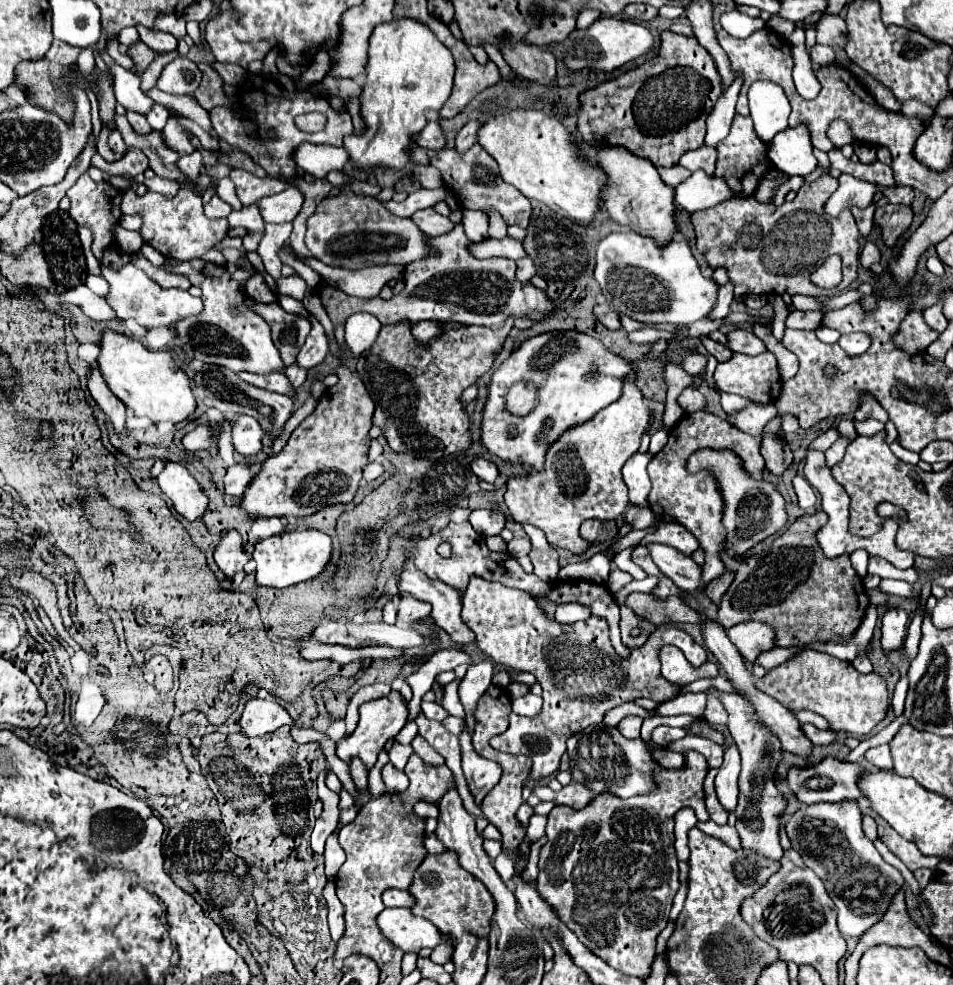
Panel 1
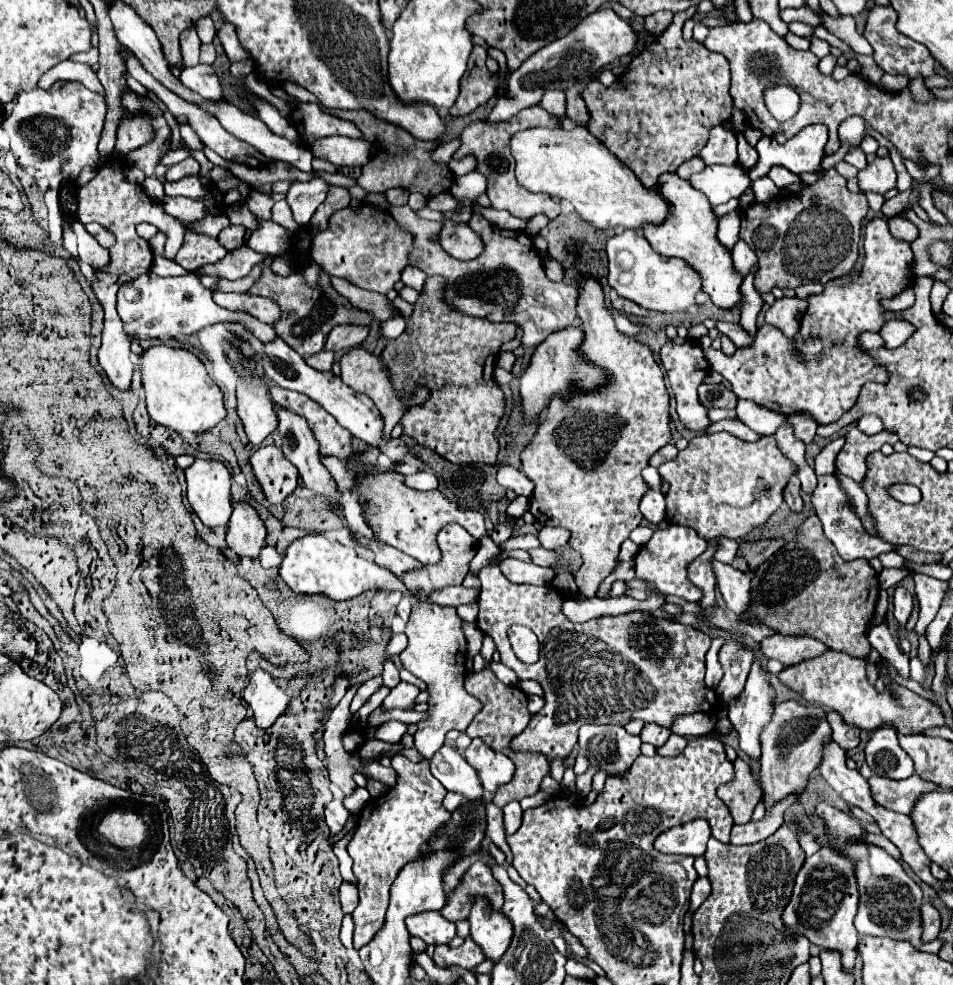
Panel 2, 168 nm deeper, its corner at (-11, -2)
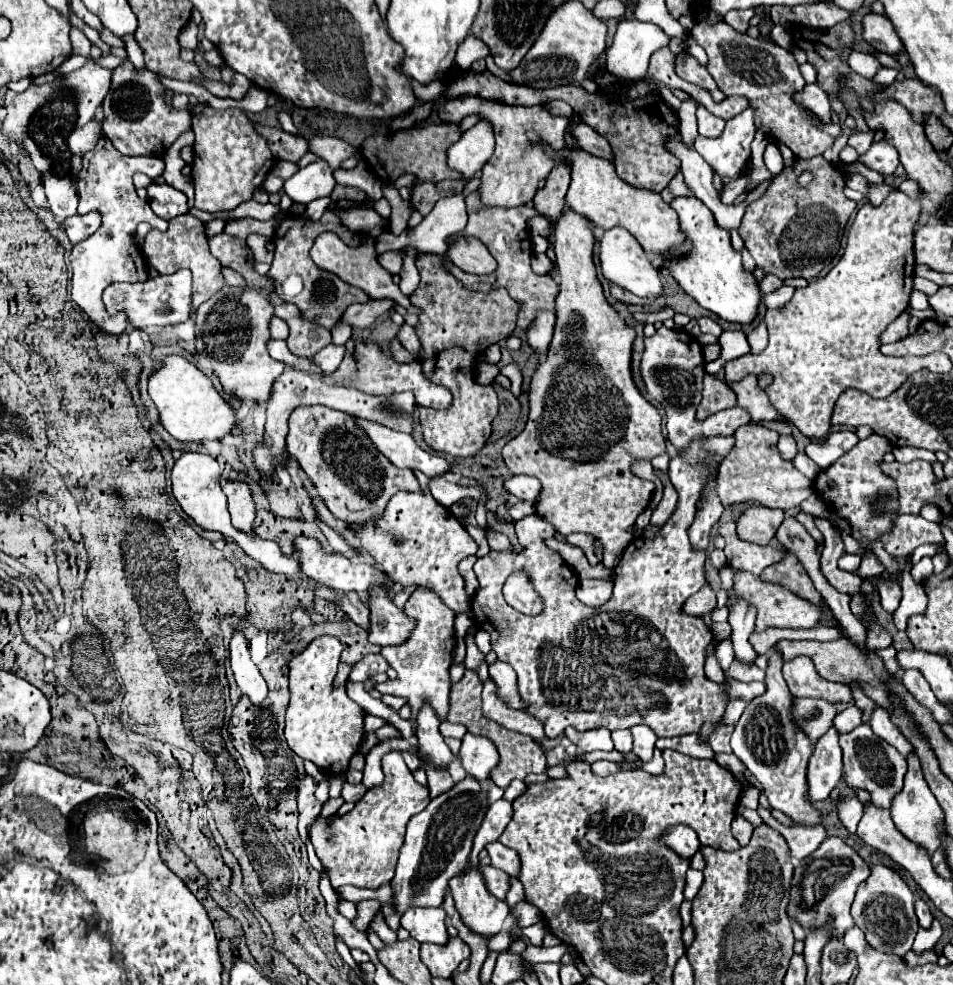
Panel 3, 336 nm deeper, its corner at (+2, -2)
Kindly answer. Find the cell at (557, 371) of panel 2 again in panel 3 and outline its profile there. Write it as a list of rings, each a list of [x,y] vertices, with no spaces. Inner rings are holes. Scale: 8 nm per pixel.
[[[538,312],[538,316],[534,318],[534,324],[530,324],[530,328],[526,330],[528,344],[538,354],[546,352],[546,348],[550,344],[550,336],[554,332],[554,322],[556,322],[554,312]]]

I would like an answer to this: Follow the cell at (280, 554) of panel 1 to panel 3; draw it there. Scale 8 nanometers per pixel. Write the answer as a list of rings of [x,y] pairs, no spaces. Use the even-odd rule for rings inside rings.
[[[296,538],[296,550],[300,554],[300,564],[302,564],[302,572],[306,576],[310,576],[312,580],[316,580],[318,584],[326,584],[328,588],[334,590],[356,590],[356,592],[366,592],[372,584],[388,584],[392,588],[392,582],[384,576],[384,572],[380,572],[376,566],[370,566],[366,562],[360,560],[348,560],[342,554],[326,554],[322,550],[322,546],[318,544],[318,540],[314,538]]]

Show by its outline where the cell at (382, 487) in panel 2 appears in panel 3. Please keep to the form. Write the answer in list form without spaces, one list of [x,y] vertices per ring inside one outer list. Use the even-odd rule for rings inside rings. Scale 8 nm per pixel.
[[[326,406],[296,408],[290,414],[290,430],[286,436],[286,448],[300,462],[300,468],[304,470],[304,474],[312,480],[312,484],[316,486],[318,496],[322,498],[326,508],[344,522],[372,520],[384,512],[386,502],[396,492],[418,490],[418,480],[416,480],[414,472],[408,468],[394,468],[394,464],[390,464],[390,460],[386,460],[386,456],[382,456],[374,448],[374,444],[370,444],[370,438],[366,436],[366,432],[362,432],[362,428],[358,428],[356,418],[346,412],[340,412],[340,410],[332,410]]]

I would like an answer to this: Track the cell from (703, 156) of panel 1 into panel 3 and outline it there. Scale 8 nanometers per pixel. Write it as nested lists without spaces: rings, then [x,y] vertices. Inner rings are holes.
[[[698,106],[698,132],[708,138],[716,138],[722,134],[726,120],[710,114],[704,106]]]

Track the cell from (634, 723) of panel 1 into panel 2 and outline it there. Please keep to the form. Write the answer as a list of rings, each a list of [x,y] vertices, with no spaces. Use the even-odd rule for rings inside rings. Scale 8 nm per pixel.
[[[645,724],[643,730],[641,730],[641,740],[649,742],[653,746],[663,746],[667,742],[669,734],[671,734],[669,728],[663,728],[663,726],[657,726],[657,724]]]

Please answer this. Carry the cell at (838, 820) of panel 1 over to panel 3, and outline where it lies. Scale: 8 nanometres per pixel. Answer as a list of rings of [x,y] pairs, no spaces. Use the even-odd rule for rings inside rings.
[[[876,864],[872,868],[872,874],[866,878],[866,882],[858,886],[856,900],[852,904],[852,916],[856,920],[856,926],[864,932],[868,944],[874,946],[878,952],[896,956],[904,956],[906,952],[910,952],[918,932],[918,918],[914,914],[914,894],[900,878],[900,874],[892,868],[882,864]]]

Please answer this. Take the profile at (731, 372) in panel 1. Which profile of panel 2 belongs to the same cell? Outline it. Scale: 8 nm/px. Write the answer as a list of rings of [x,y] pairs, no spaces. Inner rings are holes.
[[[873,218],[865,226],[865,262],[861,276],[845,286],[825,286],[825,290],[817,296],[809,296],[809,308],[801,318],[801,330],[797,332],[795,338],[785,338],[775,326],[763,324],[757,330],[755,342],[749,348],[739,348],[733,356],[725,356],[721,350],[707,348],[705,356],[707,362],[711,364],[711,370],[719,372],[725,380],[731,382],[731,390],[739,398],[753,400],[759,406],[765,406],[769,410],[775,410],[779,414],[799,414],[799,412],[811,412],[821,424],[829,424],[839,420],[855,402],[861,386],[865,382],[883,382],[887,380],[887,372],[873,362],[859,346],[857,346],[857,336],[861,332],[879,332],[883,326],[883,314],[885,308],[879,306],[881,298],[891,298],[905,290],[909,286],[909,274],[911,274],[911,262],[913,262],[913,252],[907,242],[893,240],[889,234],[889,226],[881,218]],[[791,350],[801,350],[805,352],[805,358],[809,364],[801,364],[793,358]]]

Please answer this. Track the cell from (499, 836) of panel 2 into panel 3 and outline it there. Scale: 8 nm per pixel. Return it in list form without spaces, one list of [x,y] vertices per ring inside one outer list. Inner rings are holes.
[[[492,842],[486,846],[488,854],[490,854],[490,860],[492,860],[492,866],[508,872],[510,876],[518,878],[518,868],[520,868],[520,860],[518,860],[518,854],[510,848],[506,848],[504,844],[500,842]]]

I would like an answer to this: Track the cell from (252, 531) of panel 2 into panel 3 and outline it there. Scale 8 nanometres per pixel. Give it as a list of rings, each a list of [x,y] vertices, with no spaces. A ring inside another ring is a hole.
[[[228,480],[228,482],[222,484],[222,490],[228,496],[228,508],[230,508],[234,528],[250,534],[252,522],[254,522],[254,516],[256,516],[250,486],[244,484],[244,482]]]

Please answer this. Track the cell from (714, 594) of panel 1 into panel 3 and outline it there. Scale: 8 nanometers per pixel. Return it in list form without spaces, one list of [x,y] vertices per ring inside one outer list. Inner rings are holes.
[[[750,506],[740,518],[738,518],[738,536],[746,542],[754,544],[768,544],[778,526],[784,520],[782,510],[772,510],[766,506]]]

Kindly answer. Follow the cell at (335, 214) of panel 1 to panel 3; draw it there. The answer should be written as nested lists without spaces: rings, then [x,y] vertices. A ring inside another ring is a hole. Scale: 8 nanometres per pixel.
[[[324,232],[316,238],[312,252],[310,252],[312,260],[320,266],[326,268],[328,272],[342,276],[342,280],[346,284],[352,284],[356,288],[362,288],[370,298],[394,298],[398,300],[398,304],[402,306],[402,300],[406,300],[406,296],[400,292],[400,288],[392,282],[392,276],[388,270],[384,270],[378,260],[376,260],[376,252],[374,252],[374,244],[368,242],[360,248],[350,248],[346,246],[334,232]]]

